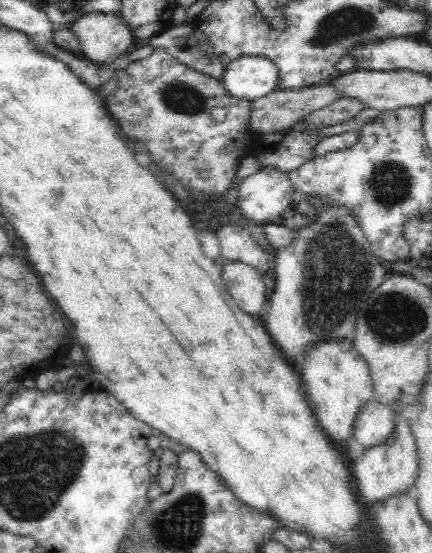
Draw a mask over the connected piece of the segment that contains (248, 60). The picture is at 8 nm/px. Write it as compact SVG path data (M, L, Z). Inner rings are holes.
M247 56L230 63L221 82L231 97L252 102L279 90L278 80L279 72L272 61Z

